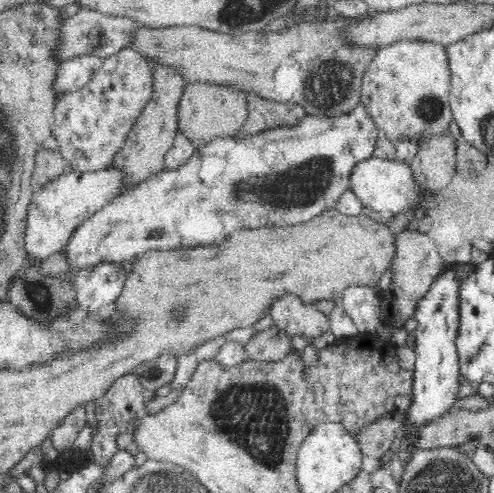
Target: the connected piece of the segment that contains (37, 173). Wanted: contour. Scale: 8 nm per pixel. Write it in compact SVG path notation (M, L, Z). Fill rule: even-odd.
M42 149L36 152L33 182L41 188L47 182L55 179L59 174L72 171L71 164L62 156L60 150Z

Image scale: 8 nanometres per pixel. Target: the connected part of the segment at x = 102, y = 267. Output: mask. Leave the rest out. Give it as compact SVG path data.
M102 263L97 266L84 266L78 271L74 290L78 308L88 311L96 309L96 312L107 315L110 312L111 305L120 298L121 291L126 280L127 274L118 263Z

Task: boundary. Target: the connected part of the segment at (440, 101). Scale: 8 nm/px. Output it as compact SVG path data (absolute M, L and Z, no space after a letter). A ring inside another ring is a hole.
M403 40L392 45L380 47L372 64L366 68L362 78L360 101L370 115L374 115L376 126L382 130L384 137L394 145L401 141L422 142L428 134L444 134L449 130L453 119L449 94L451 90L452 71L446 47L426 40Z

